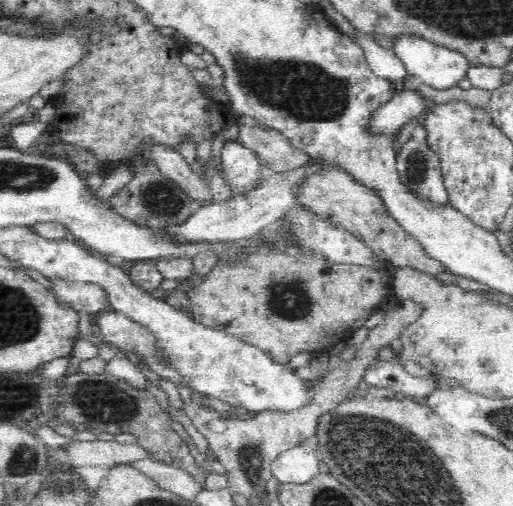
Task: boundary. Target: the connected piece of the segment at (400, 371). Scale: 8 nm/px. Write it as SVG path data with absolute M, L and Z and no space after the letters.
M397 359L374 362L364 372L361 382L364 389L373 386L378 389L390 389L394 393L404 392L408 396L428 396L428 394L434 392L435 388L438 388L438 386L434 386L434 381L430 379L430 390L428 390L428 382L414 378L404 370L401 362Z

